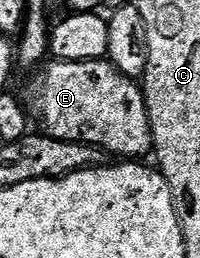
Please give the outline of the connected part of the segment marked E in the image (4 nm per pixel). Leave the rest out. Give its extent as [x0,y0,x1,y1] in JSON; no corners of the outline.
[29,61,152,157]

